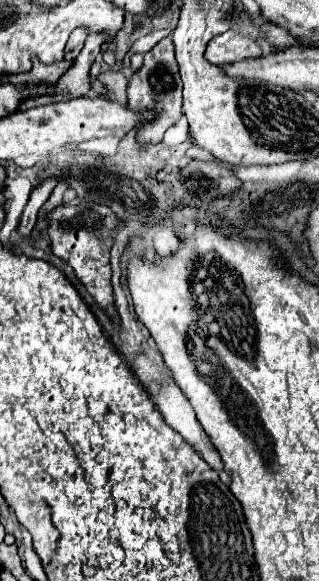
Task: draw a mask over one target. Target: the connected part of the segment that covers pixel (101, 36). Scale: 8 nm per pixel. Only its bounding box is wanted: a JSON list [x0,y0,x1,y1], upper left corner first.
[19,32,106,111]

